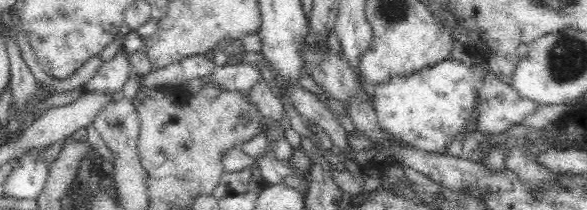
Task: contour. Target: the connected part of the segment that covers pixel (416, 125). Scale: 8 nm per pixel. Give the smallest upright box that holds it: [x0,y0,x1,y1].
[371,57,478,152]

